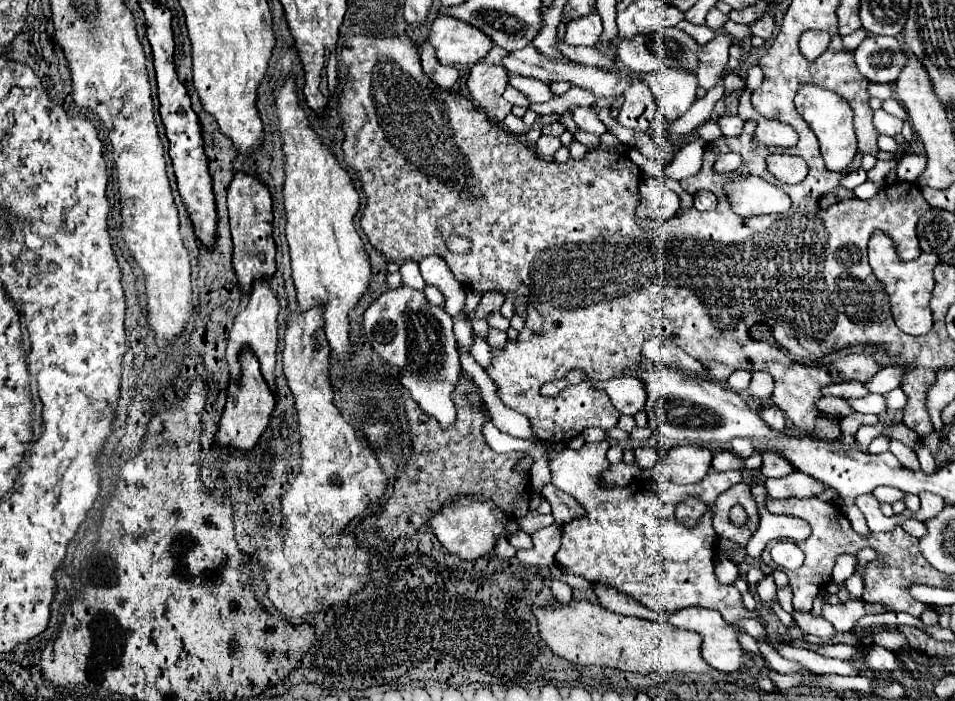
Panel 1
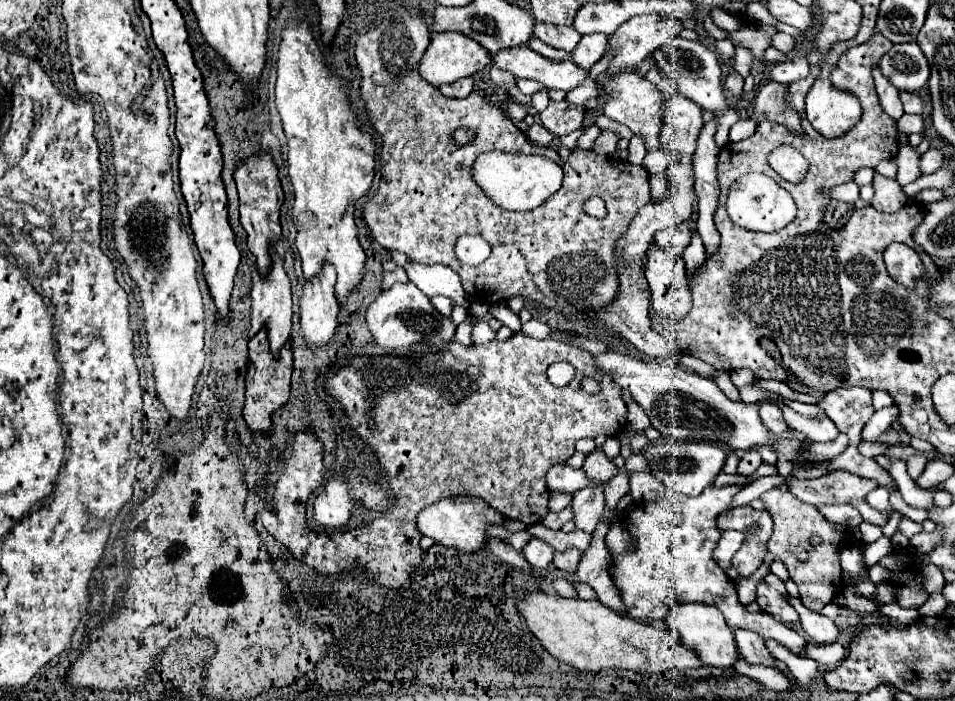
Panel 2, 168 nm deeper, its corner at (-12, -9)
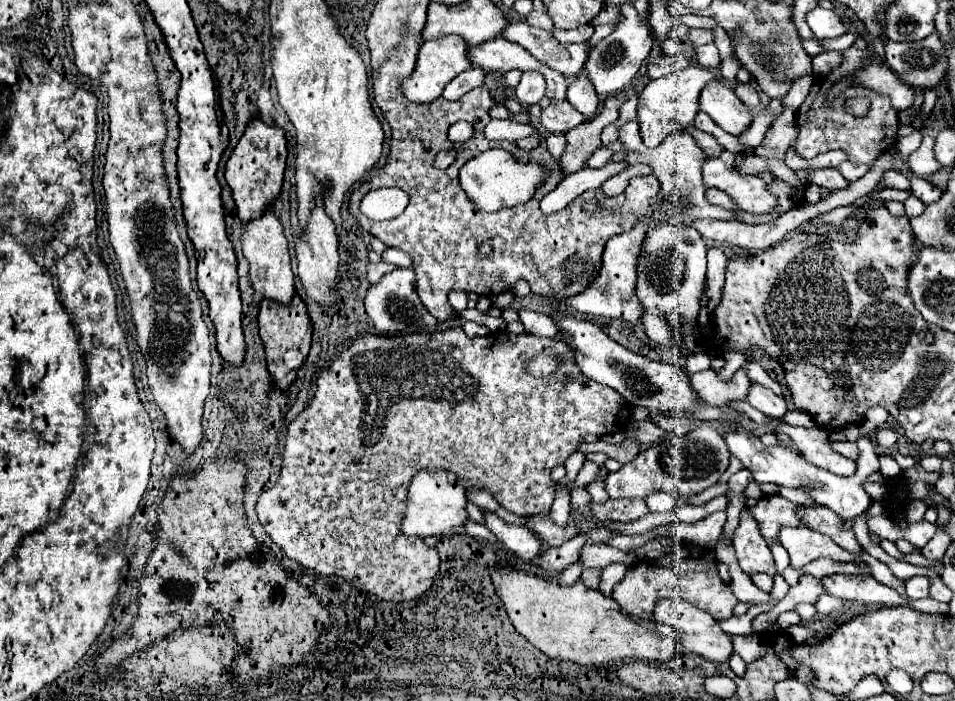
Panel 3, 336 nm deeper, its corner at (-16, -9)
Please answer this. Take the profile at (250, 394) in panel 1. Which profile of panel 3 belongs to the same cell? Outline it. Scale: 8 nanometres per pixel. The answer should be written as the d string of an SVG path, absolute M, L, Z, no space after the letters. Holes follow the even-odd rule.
M298 298L292 300L292 308L280 308L280 304L272 304L272 300L264 300L260 304L260 314L258 314L258 324L260 324L260 338L264 342L266 358L268 358L268 372L272 376L272 384L278 390L286 390L294 380L298 368L286 368L284 364L284 354L286 350L300 350L304 356L308 356L310 350L310 336L312 336L312 324L306 314L304 302Z

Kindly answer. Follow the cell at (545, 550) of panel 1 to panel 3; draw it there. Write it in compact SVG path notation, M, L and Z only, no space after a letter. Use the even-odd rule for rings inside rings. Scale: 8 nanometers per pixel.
M486 512L486 526L494 532L494 536L510 548L518 558L530 562L542 554L542 542L538 536L532 536L532 532L526 526L514 526L506 524L498 516Z

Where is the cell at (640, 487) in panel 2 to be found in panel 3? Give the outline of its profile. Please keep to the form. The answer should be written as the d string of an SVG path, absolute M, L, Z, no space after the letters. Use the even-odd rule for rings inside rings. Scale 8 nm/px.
M652 492L650 496L646 496L646 504L652 512L666 512L666 510L672 510L674 506L678 506L678 500L666 492Z

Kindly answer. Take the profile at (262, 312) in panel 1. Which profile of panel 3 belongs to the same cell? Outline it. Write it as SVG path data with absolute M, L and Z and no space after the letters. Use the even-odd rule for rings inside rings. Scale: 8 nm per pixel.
M272 208L266 210L266 214L262 218L256 218L242 228L242 250L250 264L250 278L252 278L254 296L258 296L258 304L260 304L260 300L268 298L268 300L288 306L296 292L294 274L292 274L292 266L290 266L290 256L288 256L288 242L284 238L282 224L274 216Z

